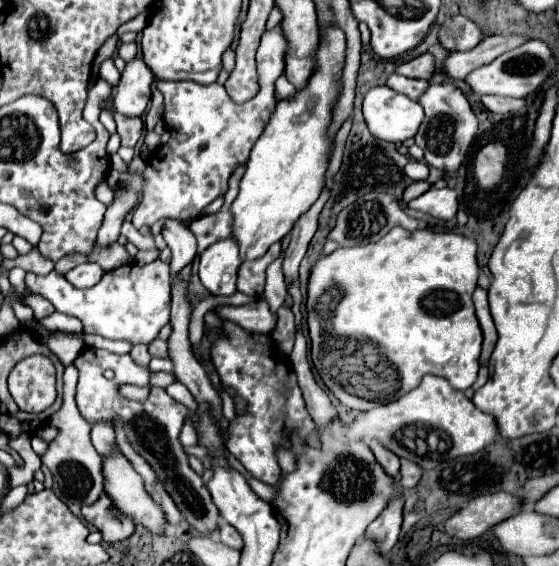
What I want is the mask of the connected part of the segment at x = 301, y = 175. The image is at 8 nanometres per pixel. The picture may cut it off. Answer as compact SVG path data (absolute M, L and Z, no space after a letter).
M329 24L323 30L319 26L315 70L301 90L297 90L291 98L277 102L261 136L253 144L251 158L239 184L239 194L231 206L231 236L239 242L245 260L263 256L273 242L279 242L287 232L291 232L299 216L313 206L325 188L325 174L335 150L335 140L325 134L325 114L329 110L331 126L331 110L335 108L335 100L339 100L343 88L339 80L343 66L345 32L335 24Z

